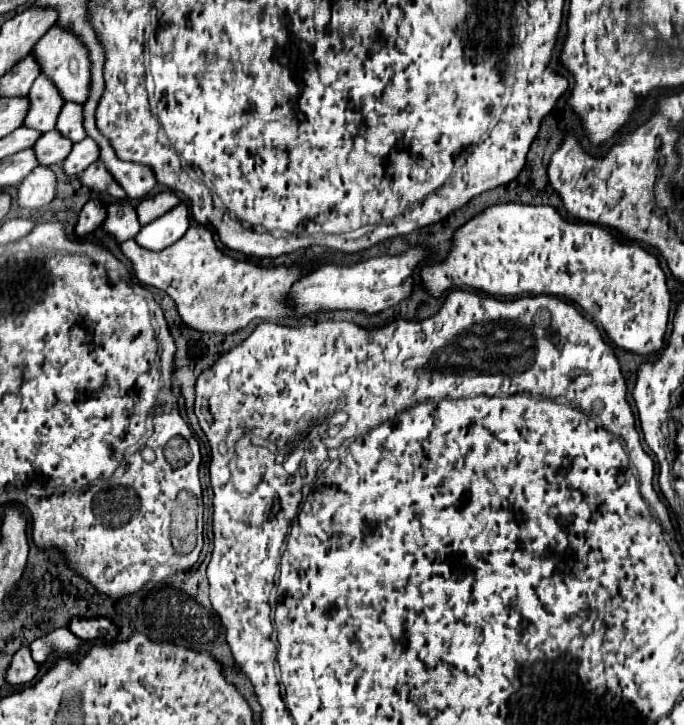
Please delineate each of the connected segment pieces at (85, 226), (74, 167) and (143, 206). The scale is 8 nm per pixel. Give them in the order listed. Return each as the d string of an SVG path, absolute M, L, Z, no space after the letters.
M99 200L87 202L79 214L77 224L75 224L75 236L85 238L93 230L97 230L103 220L105 220L105 206Z
M85 138L81 142L73 144L73 150L69 152L69 158L63 160L63 172L69 176L81 174L89 164L97 160L97 144L91 138Z
M159 192L155 196L147 196L137 204L137 216L141 226L153 222L155 218L169 212L173 206L179 204L179 198L173 192Z

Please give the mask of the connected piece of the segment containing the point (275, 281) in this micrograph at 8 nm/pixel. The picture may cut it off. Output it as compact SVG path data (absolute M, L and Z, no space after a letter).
M191 226L181 240L161 252L149 252L137 246L135 240L123 242L121 252L133 264L137 280L167 292L175 300L181 320L201 332L235 332L255 318L273 322L293 318L293 314L285 310L283 296L289 286L301 278L301 270L297 266L263 268L250 261L225 256L215 246L213 232L205 226Z

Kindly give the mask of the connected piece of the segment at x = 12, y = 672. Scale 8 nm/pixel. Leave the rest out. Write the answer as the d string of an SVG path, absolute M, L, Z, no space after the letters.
M23 646L21 650L17 650L13 654L13 660L11 660L9 668L7 668L5 678L7 678L9 684L17 686L17 684L31 682L35 676L37 676L37 662L33 662L33 658L29 654L29 648Z

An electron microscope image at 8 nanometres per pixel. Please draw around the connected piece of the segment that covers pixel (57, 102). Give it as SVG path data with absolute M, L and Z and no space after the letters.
M39 76L37 82L33 82L27 98L29 98L29 110L23 120L23 126L33 128L41 134L53 130L57 122L57 114L63 106L57 88L45 76Z

